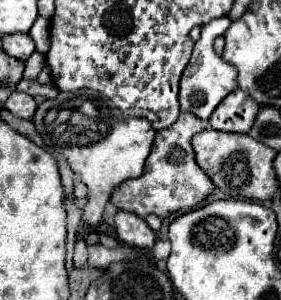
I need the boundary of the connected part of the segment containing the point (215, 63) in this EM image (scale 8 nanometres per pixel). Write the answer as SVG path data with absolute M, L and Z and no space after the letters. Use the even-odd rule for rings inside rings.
M219 17L209 21L207 25L201 27L201 37L195 43L193 55L189 65L185 67L183 75L181 75L181 89L179 89L179 103L181 103L181 111L187 113L195 113L199 119L209 119L211 113L215 111L215 107L223 101L225 95L229 95L233 89L237 89L235 85L235 77L237 77L237 69L229 63L225 63L215 51L213 51L213 41L217 35L223 35L227 31L227 27L231 25L229 17Z

